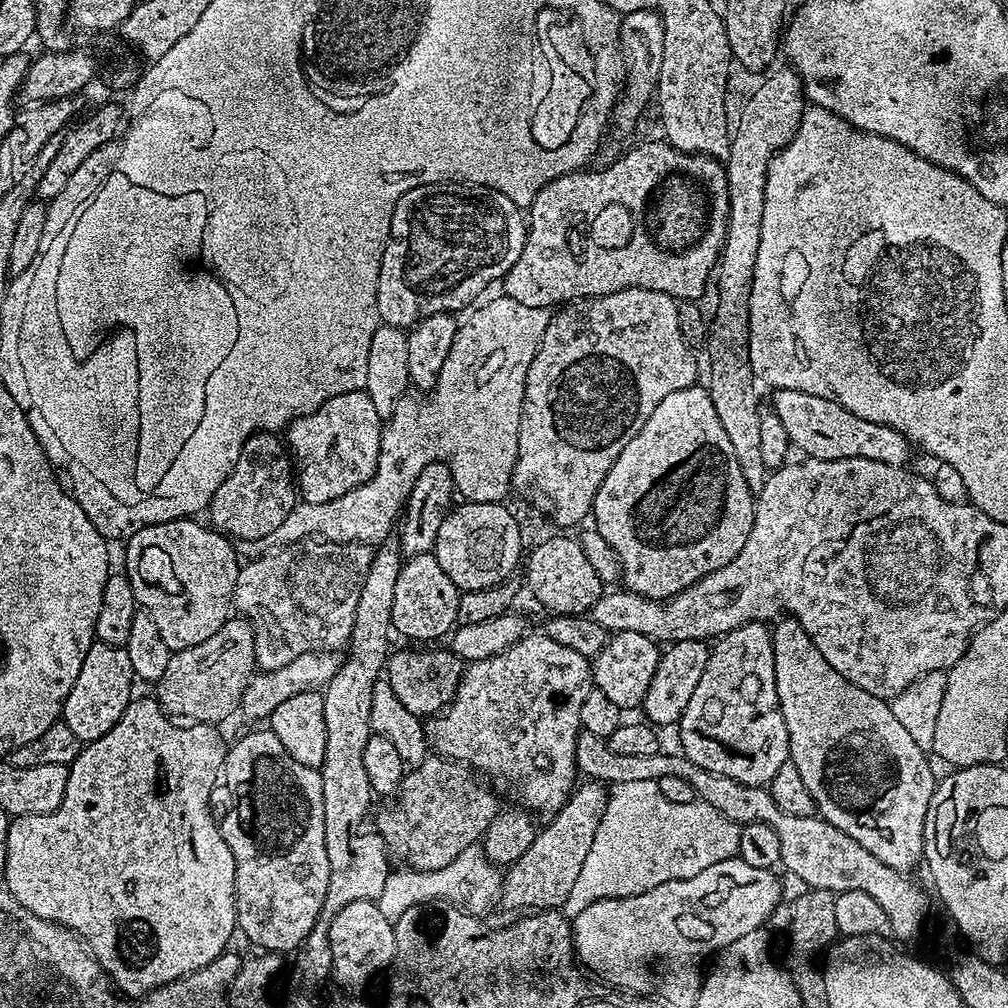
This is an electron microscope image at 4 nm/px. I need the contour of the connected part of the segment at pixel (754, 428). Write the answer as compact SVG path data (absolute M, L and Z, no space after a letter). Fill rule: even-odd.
M785 66L781 72L773 71L773 76L765 75L760 85L752 92L752 97L744 104L740 112L740 121L735 121L732 141L726 161L728 174L728 219L724 229L724 248L714 273L714 292L716 288L716 309L710 312L710 323L707 325L706 349L708 348L708 381L706 387L710 394L710 402L714 402L714 410L718 414L718 422L722 422L722 430L730 437L730 447L734 449L734 458L738 458L738 466L742 469L742 478L746 478L746 486L754 494L759 494L762 486L768 481L769 468L762 462L760 453L759 423L762 401L761 389L758 387L755 372L750 362L750 294L754 282L754 262L758 262L758 242L762 236L762 208L766 206L766 178L768 167L773 158L787 148L794 138L798 126L804 117L806 97L804 85L800 77L791 67Z

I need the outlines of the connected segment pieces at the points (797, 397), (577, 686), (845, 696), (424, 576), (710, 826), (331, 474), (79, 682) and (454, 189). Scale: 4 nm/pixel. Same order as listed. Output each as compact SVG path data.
M775 389L771 393L770 406L786 425L786 434L794 444L802 446L813 460L841 460L842 458L870 458L886 462L890 466L904 466L909 462L913 445L903 432L878 422L866 422L858 414L850 414L846 406L836 400L818 398L818 394L806 394L802 390Z
M525 634L521 636L517 644L511 644L506 650L502 650L490 658L471 661L464 669L464 677L460 680L456 697L452 699L451 704L443 712L431 717L424 724L424 735L428 737L429 745L439 755L465 766L471 766L477 773L485 772L486 775L493 776L496 780L505 780L508 784L516 784L516 796L521 800L517 801L525 809L531 810L537 817L551 818L568 801L569 796L574 791L572 779L578 776L576 743L578 742L578 734L582 731L580 727L582 702L586 702L586 694L592 691L593 687L592 666L589 657L578 654L578 650L570 650L570 646L562 646L560 643L554 642L554 638L550 638L546 634L540 634L540 636Z
M777 619L771 629L771 634L774 646L774 682L778 690L778 702L782 706L782 718L786 718L786 734L790 734L788 759L791 764L798 766L798 775L802 777L802 782L806 782L806 790L810 790L810 798L814 798L820 819L830 822L830 826L838 826L838 830L842 830L842 834L850 834L850 838L854 838L854 842L858 842L858 846L870 850L870 854L874 854L874 858L878 858L878 862L886 862L886 866L907 873L908 868L914 867L916 863L919 865L923 861L926 814L930 810L932 795L935 794L938 783L930 770L929 753L920 748L918 742L914 742L914 738L910 738L910 734L902 727L902 722L898 722L889 701L878 698L874 694L866 694L866 690L862 690L858 686L854 686L854 682L842 678L842 674L838 674L838 670L834 670L834 666L830 666L830 662L826 662L826 658L822 658L818 646L814 646L814 642L806 634L806 630L802 630L802 626L797 620Z
M432 552L409 556L401 563L398 582L394 582L394 606L392 607L392 627L401 632L408 640L436 640L439 636L447 637L457 627L458 598L460 589L450 582L446 570L438 566L438 558Z
M655 780L611 785L602 822L598 822L598 832L594 834L594 842L590 845L590 854L586 854L586 862L574 882L574 890L570 890L567 907L572 908L573 913L578 913L586 910L590 902L642 894L654 886L662 886L662 882L694 878L694 874L702 874L706 866L731 860L737 855L740 829L741 825L718 814L718 810L709 804L669 802Z
M364 390L350 391L348 394L330 398L318 410L292 421L286 429L286 447L293 463L294 482L299 499L306 504L321 505L322 502L340 498L342 494L369 481L377 469L378 454L381 452L383 421L383 417L374 407L374 402L371 402L370 396Z
M93 642L90 650L86 650L86 658L82 662L82 670L78 670L78 679L70 686L70 694L64 703L62 722L78 734L82 742L97 740L122 718L126 706L134 698L132 692L134 677L130 666L130 654L127 647L119 648L109 644Z
M423 184L414 190L400 196L400 200L392 211L392 225L388 235L388 244L384 247L384 253L380 259L380 273L378 274L378 290L376 291L376 305L381 321L395 328L409 329L422 318L439 312L459 313L459 308L467 306L471 300L479 301L487 284L503 281L504 276L518 262L518 254L522 254L524 245L524 233L526 231L525 213L510 198L498 194L489 188L483 188L477 184Z

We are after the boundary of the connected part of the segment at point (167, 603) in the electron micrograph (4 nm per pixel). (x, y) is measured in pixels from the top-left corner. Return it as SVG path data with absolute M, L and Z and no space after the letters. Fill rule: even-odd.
M185 518L161 524L145 524L127 537L125 544L128 545L124 548L123 571L134 590L137 605L150 618L154 618L154 626L158 626L162 642L166 642L166 646L173 652L193 648L198 646L198 642L206 642L210 634L218 634L234 608L232 595L241 561L237 557L233 541L211 526L203 528L198 521L196 518Z

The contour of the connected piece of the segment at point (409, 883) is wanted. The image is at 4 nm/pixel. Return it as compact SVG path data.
M485 853L481 856L458 854L458 858L440 870L414 871L409 868L398 868L398 871L391 871L382 894L377 896L376 901L386 919L393 922L412 905L438 901L461 902L464 911L480 916L492 902L494 904L497 901L502 884L501 869L493 864Z

